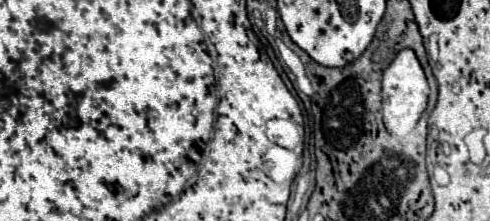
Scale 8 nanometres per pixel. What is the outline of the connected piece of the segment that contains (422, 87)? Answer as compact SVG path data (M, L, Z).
M400 50L394 62L384 70L382 78L382 116L384 126L392 136L404 136L414 130L428 104L428 82L424 70L412 50Z

